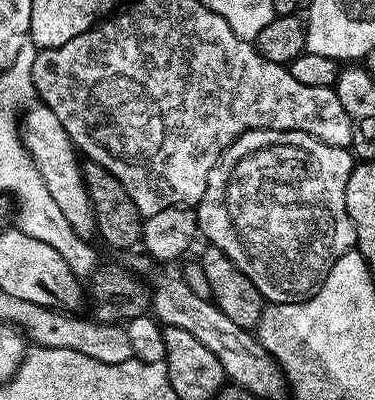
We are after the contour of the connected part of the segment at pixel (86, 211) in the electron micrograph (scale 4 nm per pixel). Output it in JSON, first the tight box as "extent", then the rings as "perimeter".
{"extent":[22,106,96,240],"perimeter":[[[29,106],[22,121],[22,138],[34,165],[38,165],[38,173],[42,173],[42,181],[46,181],[46,189],[50,189],[54,202],[58,204],[58,209],[62,209],[66,221],[70,221],[70,229],[74,229],[78,237],[91,240],[96,231],[95,217],[84,186],[80,163],[76,161],[78,152],[66,129],[62,129],[62,121],[58,121],[58,117],[54,117],[48,107]]]}

